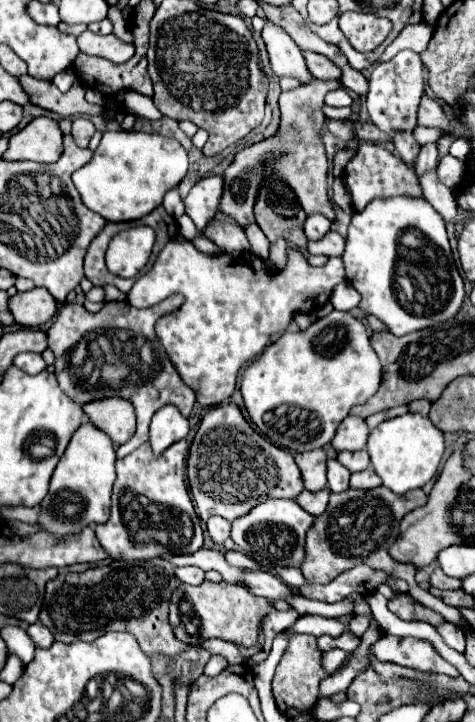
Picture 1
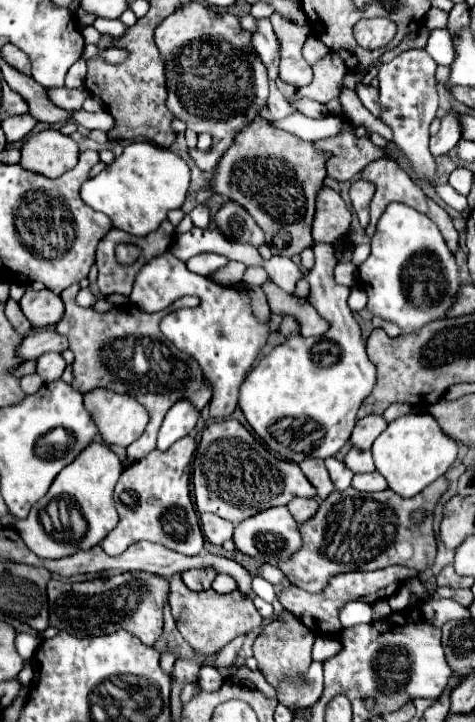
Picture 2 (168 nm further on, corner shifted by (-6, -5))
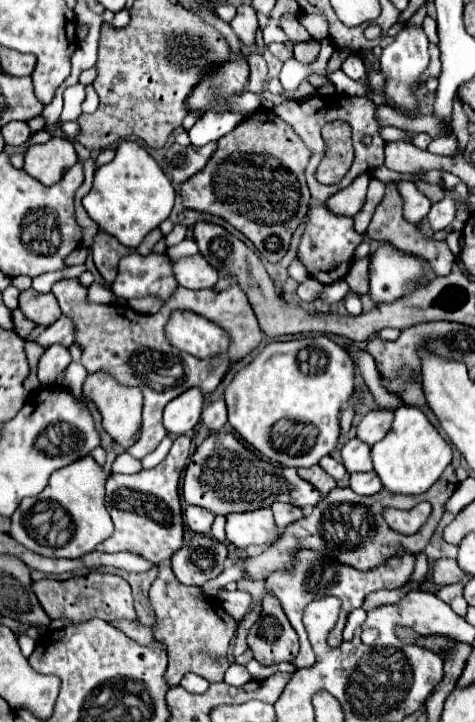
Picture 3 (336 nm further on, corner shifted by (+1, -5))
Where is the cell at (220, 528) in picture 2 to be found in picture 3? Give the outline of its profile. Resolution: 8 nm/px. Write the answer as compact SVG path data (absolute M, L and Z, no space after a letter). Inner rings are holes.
M187 505L187 509L185 509L185 519L187 519L187 525L189 525L195 533L209 533L215 515L213 515L211 511L207 511L207 509L199 509L199 507L195 507L195 505Z

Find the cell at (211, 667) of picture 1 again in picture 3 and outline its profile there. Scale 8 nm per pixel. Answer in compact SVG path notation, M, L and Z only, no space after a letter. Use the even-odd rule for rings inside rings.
M185 673L179 685L181 685L183 689L187 689L189 693L205 693L205 691L209 689L209 683L207 683L203 677L195 675L195 673Z

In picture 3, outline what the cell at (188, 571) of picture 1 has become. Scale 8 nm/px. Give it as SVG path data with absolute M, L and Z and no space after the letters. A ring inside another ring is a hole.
M211 533L205 535L193 535L191 541L187 541L179 553L171 559L173 573L183 585L203 585L209 579L215 579L223 569L225 569L225 559L227 559L227 545L213 539Z

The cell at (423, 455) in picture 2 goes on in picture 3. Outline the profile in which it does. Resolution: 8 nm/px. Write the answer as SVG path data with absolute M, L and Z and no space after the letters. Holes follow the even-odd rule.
M399 407L395 411L395 421L391 431L373 445L371 449L375 473L383 481L385 489L403 495L425 493L451 463L451 445L439 435L425 413L417 407Z

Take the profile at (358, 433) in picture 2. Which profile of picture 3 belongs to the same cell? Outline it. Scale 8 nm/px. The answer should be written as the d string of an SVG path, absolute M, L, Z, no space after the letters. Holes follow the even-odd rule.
M391 409L371 411L361 419L357 427L357 437L367 445L375 445L377 441L383 439L383 435L387 435L387 431L391 429L391 421L393 421Z

